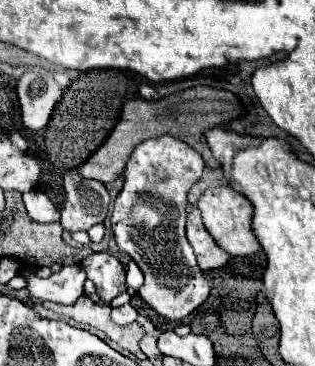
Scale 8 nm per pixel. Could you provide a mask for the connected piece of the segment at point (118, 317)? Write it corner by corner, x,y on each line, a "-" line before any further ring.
123,305
123,307
117,307
111,311
111,317
115,323
119,325
125,325
125,323
133,323
137,319
137,311
133,305

